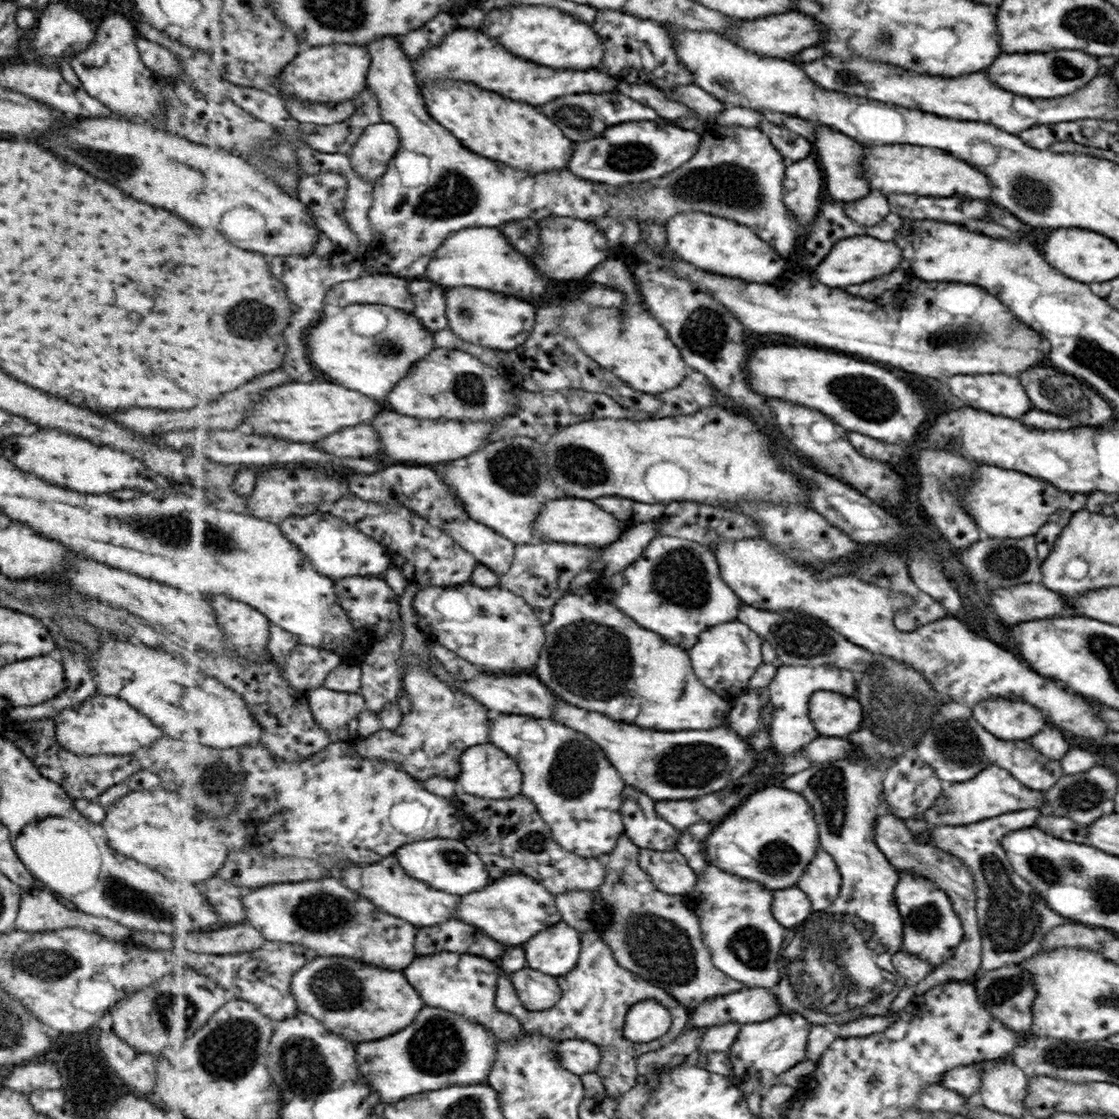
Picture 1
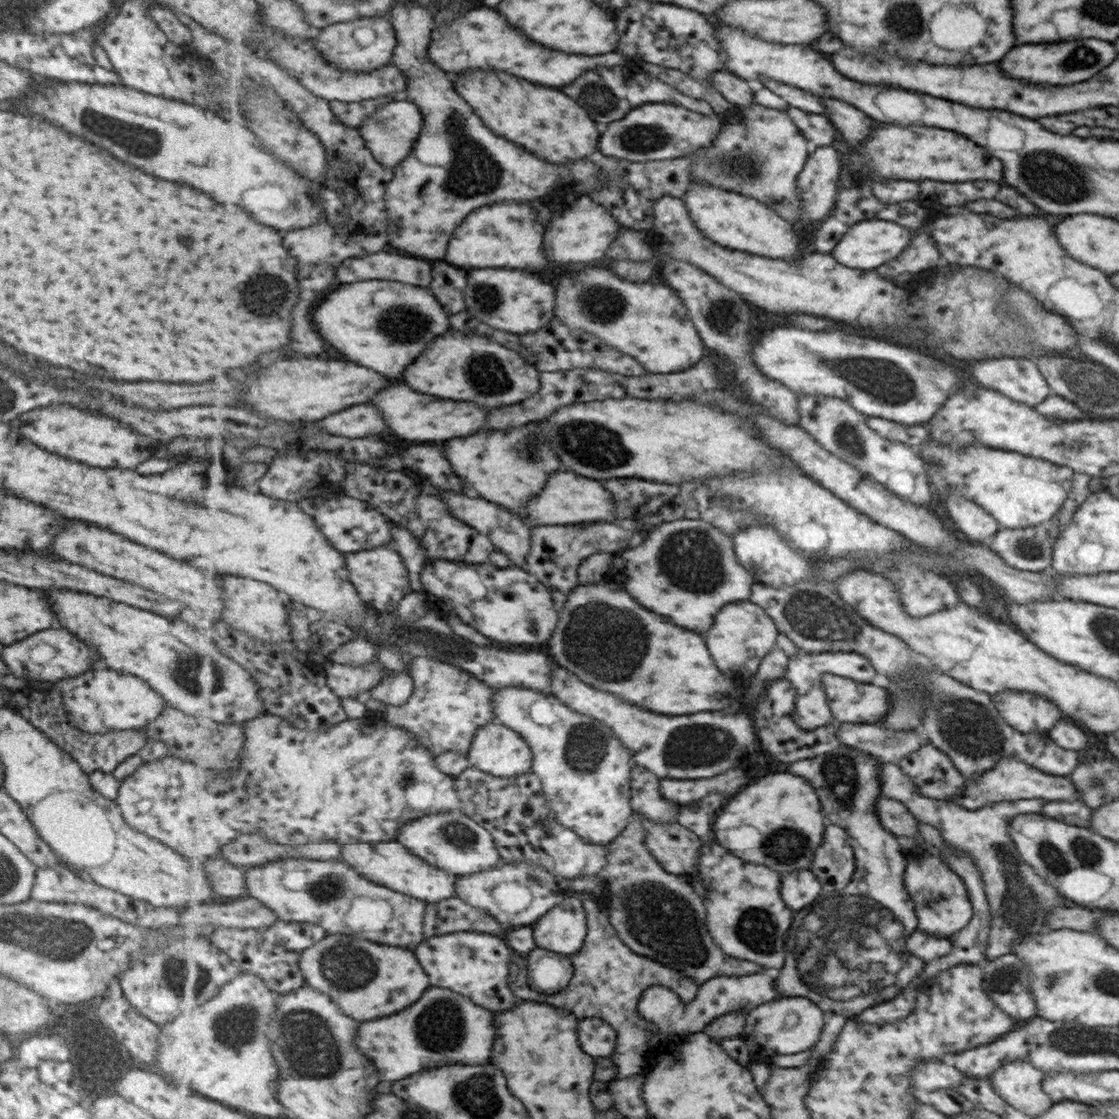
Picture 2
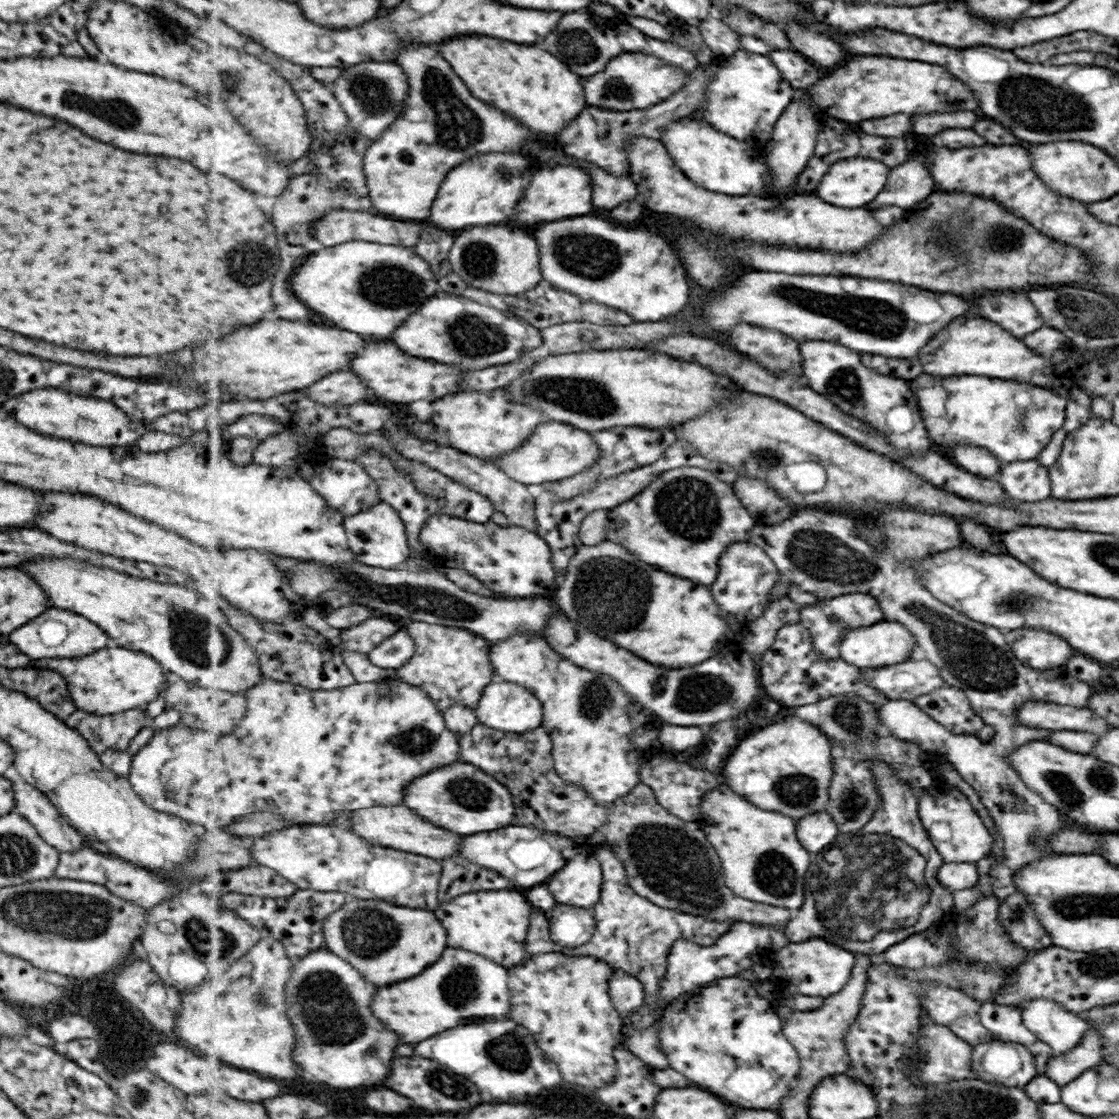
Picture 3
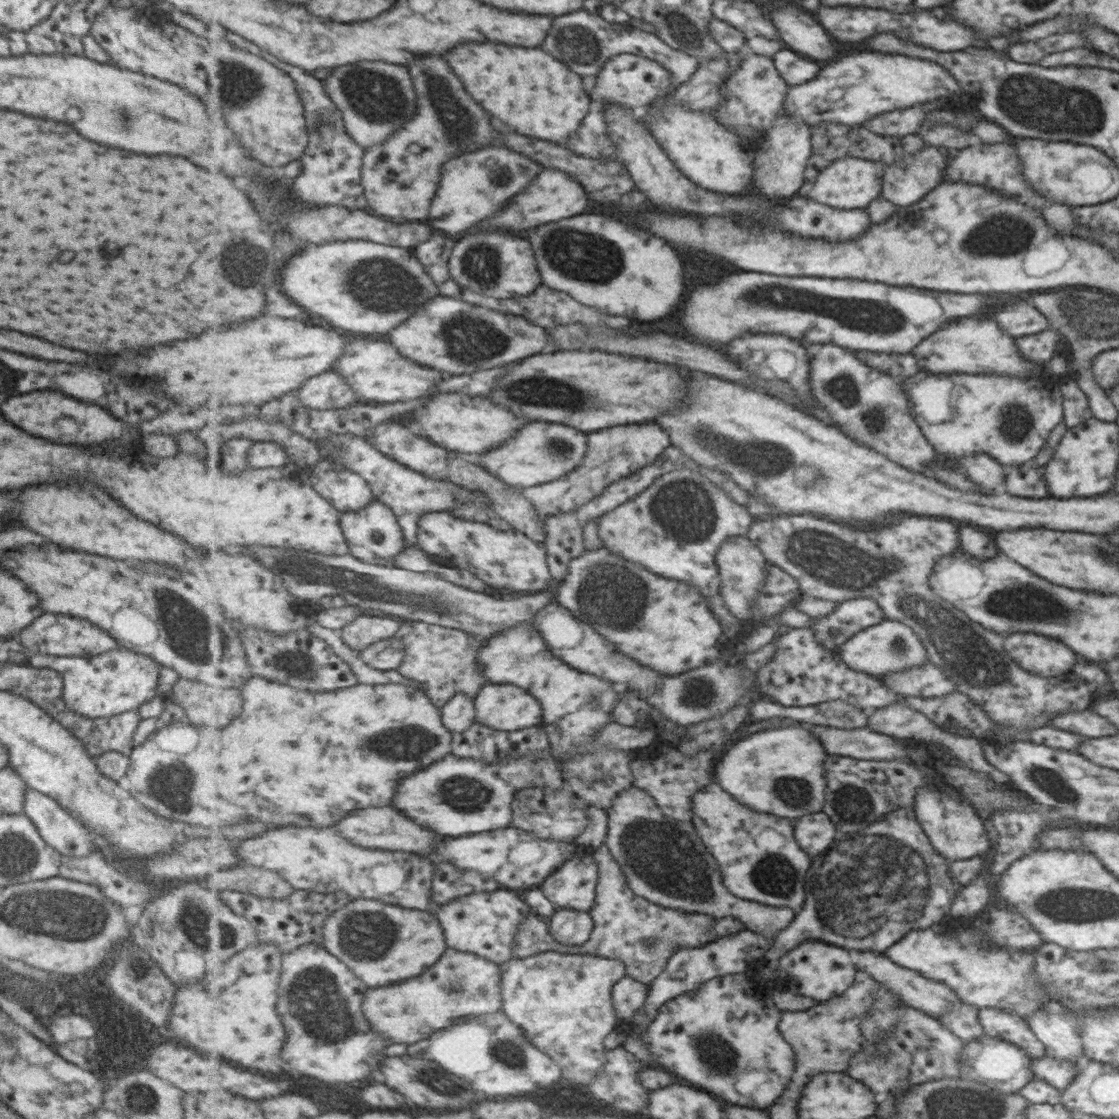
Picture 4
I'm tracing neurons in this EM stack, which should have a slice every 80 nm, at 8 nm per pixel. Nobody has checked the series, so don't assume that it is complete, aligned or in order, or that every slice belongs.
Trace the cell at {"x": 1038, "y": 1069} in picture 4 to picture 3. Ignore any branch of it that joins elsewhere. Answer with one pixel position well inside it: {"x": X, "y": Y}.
{"x": 1062, "y": 1069}

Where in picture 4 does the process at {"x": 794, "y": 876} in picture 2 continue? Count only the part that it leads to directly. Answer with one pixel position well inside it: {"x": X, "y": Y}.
{"x": 817, "y": 833}

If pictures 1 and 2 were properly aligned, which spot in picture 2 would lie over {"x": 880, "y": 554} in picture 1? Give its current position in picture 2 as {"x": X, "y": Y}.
{"x": 896, "y": 537}

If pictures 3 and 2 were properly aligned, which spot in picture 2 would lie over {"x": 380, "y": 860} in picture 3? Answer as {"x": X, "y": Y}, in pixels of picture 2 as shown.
{"x": 361, "y": 897}

